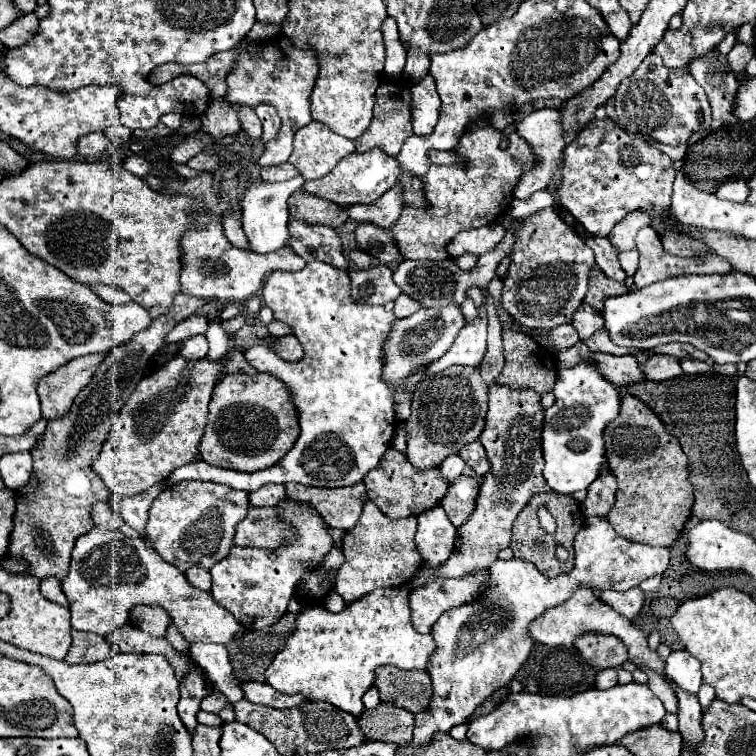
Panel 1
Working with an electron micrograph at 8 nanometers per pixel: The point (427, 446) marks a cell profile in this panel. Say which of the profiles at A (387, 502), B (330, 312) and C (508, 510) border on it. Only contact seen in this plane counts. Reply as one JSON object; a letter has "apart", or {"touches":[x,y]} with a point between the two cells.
{"A":{"touches":[416,468]},"B":{"touches":[441,371]},"C":{"touches":[486,413]}}

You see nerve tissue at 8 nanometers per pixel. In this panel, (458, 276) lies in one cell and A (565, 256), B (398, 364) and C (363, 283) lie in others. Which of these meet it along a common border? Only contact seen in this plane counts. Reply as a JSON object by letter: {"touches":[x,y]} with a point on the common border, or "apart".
{"A":{"touches":[516,239]},"B":{"touches":[441,306]},"C":{"touches":[395,280]}}

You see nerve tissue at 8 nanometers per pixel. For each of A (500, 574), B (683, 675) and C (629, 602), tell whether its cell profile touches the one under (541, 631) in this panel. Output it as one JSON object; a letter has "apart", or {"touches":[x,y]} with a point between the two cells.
{"A":{"touches":[553,607]},"B":{"touches":[663,668]},"C":{"touches":[614,610]}}

